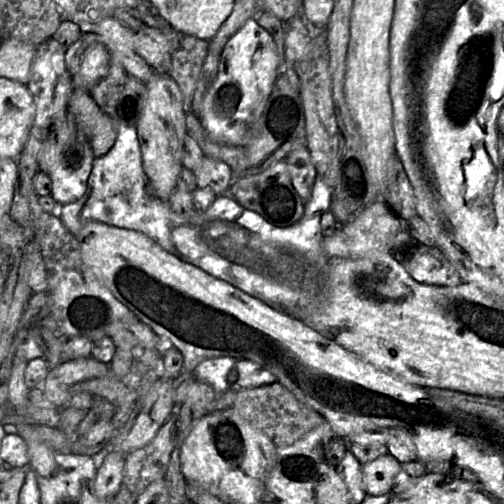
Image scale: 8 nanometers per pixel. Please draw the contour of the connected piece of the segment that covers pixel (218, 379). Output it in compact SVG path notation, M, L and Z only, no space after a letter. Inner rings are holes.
M228 356L206 359L198 363L193 372L196 379L209 384L216 393L221 393L230 389L229 374L237 360L244 359L235 359Z

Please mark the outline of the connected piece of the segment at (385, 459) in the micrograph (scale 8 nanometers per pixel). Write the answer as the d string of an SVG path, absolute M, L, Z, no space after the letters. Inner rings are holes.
M390 453L362 465L362 478L368 495L383 495L392 491L401 463Z

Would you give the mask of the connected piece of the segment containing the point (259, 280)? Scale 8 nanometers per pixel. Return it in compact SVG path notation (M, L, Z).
M100 108L100 112L111 121L111 123L116 127L117 130L117 137L116 141L111 148L111 150L102 157L97 157L93 161L92 169L88 177L88 182L86 186L86 191L83 194L83 196L76 200L75 202L64 204L59 206L57 212L57 215L59 216L60 220L66 227L66 229L73 235L77 236L80 231L84 228L86 224L88 224L91 221L97 221L102 222L105 224L109 224L112 226L116 226L119 228L125 228L129 230L134 230L141 232L151 238L153 241L155 241L157 244L159 244L164 250L167 252L173 254L180 260L190 263L206 273L223 280L230 285L242 290L243 292L247 293L248 295L257 298L264 302L265 304L269 305L270 307L278 310L278 311L284 311L289 313L292 316L295 316L299 320L305 323L305 318L307 316L313 316L315 313L316 308L321 307L321 303L323 300L325 300L327 296L327 269L328 269L328 260L329 257L325 253L323 249L323 234L320 227L320 221L322 218L322 215L330 210L331 202L332 202L332 196L333 196L333 190L321 179L318 177L316 178L311 198L307 203L305 203L305 210L303 217L299 222L296 224L290 226L290 227L277 227L273 224L266 221L263 217L261 217L258 213L253 212L251 210L248 210L244 207L242 207L229 193L224 193L221 195L218 195L212 205L204 212L198 212L194 209L194 212L190 212L184 215L179 215L175 213L171 207L168 201L160 200L154 196L152 196L147 191L147 178L143 170L142 165L142 156L141 156L141 150L140 145L137 137L137 129L136 127L127 126L123 123L121 123L117 118L113 118L110 115L104 113Z

